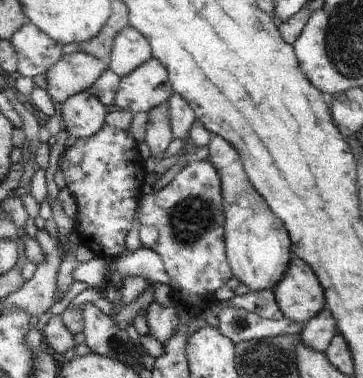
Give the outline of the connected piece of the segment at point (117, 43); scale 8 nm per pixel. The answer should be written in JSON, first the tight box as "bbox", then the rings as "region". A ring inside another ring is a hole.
{"bbox":[110,26,154,78],"region":[[[133,26],[121,30],[114,40],[110,69],[121,78],[154,58],[149,40]]]}

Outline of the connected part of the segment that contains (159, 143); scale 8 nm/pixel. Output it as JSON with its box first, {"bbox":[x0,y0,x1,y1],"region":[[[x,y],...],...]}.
{"bbox":[145,102,174,160],"region":[[[169,102],[153,108],[148,115],[149,122],[145,142],[150,148],[151,157],[161,160],[165,156],[165,152],[169,150],[169,144],[174,138]]]}

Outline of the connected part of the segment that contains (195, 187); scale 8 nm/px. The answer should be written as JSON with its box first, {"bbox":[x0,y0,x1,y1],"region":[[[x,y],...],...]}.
{"bbox":[138,160,231,310],"region":[[[190,160],[166,187],[143,194],[138,208],[140,242],[163,258],[171,277],[172,298],[188,310],[193,296],[207,302],[213,290],[219,290],[231,278],[230,264],[223,252],[223,228],[219,224],[223,220],[223,198],[217,173],[208,160]]]}

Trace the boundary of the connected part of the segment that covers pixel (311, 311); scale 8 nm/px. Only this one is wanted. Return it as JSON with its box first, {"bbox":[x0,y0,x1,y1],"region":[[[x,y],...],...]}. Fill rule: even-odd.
{"bbox":[272,257,325,324],"region":[[[291,257],[281,280],[272,287],[277,308],[284,318],[304,324],[324,307],[325,298],[317,278],[301,260]]]}

